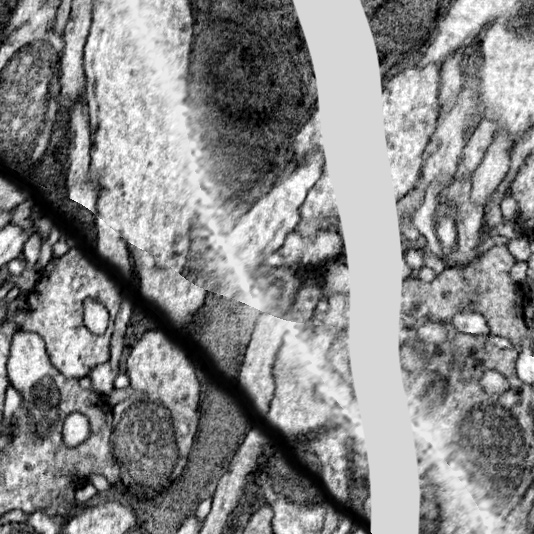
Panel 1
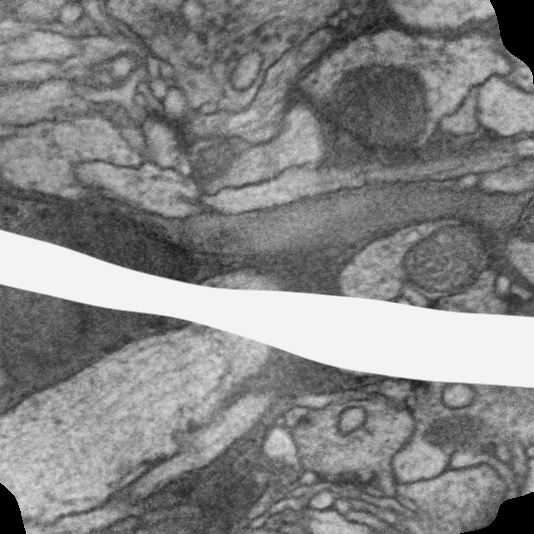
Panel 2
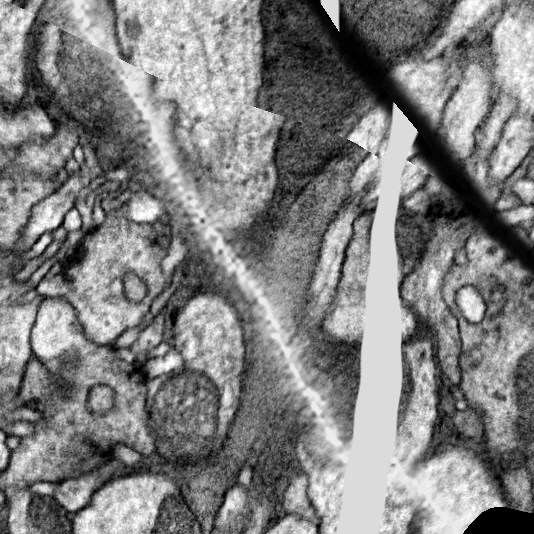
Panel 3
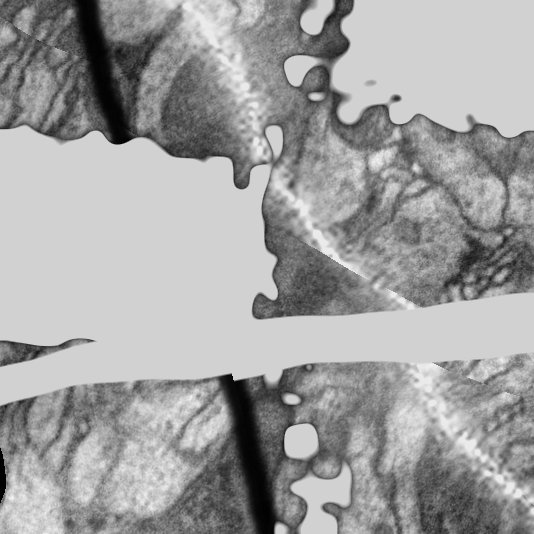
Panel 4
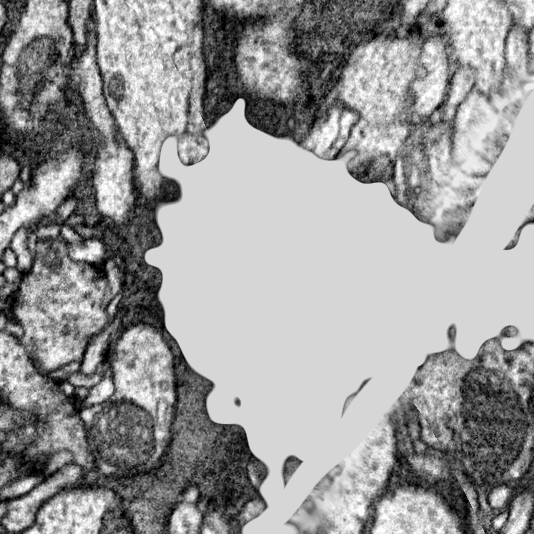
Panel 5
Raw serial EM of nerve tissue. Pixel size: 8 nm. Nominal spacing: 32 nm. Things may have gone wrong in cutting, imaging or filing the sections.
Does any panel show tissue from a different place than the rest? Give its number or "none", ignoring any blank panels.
none

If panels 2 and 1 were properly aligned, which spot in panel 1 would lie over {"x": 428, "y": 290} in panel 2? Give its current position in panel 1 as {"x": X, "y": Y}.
{"x": 124, "y": 411}

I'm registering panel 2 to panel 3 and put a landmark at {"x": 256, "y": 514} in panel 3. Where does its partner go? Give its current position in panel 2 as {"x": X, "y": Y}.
{"x": 492, "y": 154}

